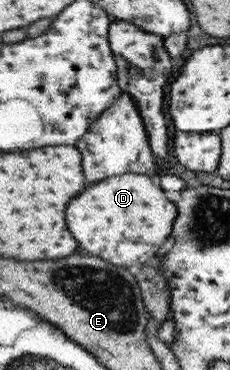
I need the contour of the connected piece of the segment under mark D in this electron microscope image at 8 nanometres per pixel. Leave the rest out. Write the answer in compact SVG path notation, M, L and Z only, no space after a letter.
M139 173L104 179L103 183L97 183L79 195L69 207L71 231L75 231L83 249L124 268L151 262L159 253L159 247L169 241L167 237L177 218L177 209L167 201L165 193L155 187L149 177Z

